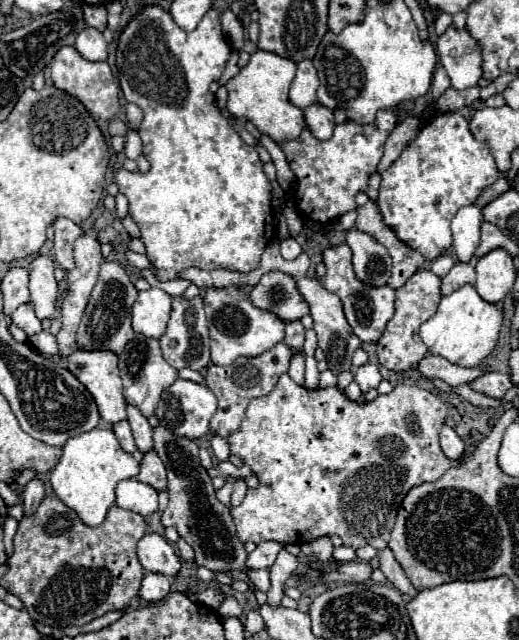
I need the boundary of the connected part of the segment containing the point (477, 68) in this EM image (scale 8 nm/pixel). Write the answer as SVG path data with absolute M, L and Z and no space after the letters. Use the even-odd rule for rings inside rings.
M453 26L447 28L447 32L437 38L435 48L441 66L447 70L451 78L451 88L455 90L471 88L483 76L479 46L465 28L463 30L455 30Z

